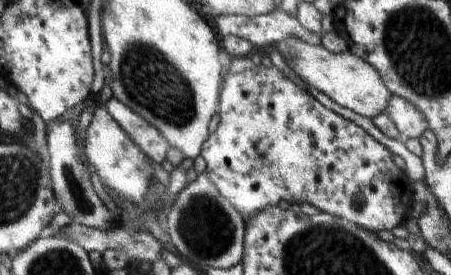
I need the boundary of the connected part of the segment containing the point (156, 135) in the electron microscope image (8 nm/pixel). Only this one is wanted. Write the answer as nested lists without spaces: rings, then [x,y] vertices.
[[[110,98],[105,102],[104,107],[148,158],[159,163],[166,160],[170,146],[166,142],[166,138],[152,124],[148,124],[143,117],[132,112],[117,98]]]

